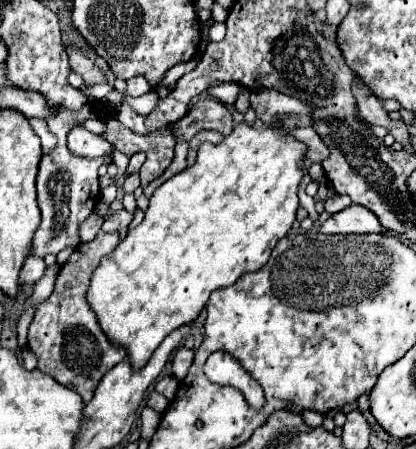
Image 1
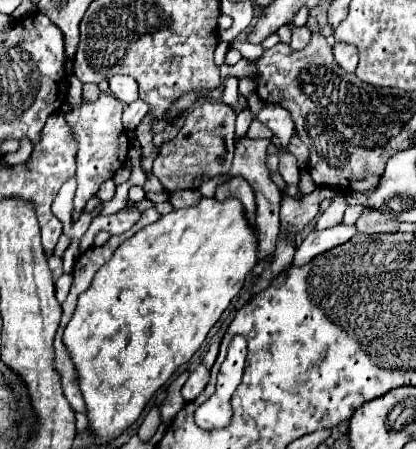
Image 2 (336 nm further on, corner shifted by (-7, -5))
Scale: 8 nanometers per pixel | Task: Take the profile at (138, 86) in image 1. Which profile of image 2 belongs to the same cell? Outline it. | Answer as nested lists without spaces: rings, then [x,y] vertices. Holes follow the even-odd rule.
[[[113,75],[109,79],[109,91],[121,103],[125,103],[125,105],[129,105],[129,103],[133,103],[133,101],[139,99],[139,95],[137,95],[137,83],[135,83],[135,79],[131,79],[127,75]]]

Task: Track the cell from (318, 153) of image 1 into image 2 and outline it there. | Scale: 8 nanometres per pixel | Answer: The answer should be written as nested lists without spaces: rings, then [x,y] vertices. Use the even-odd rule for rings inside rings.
[[[263,103],[257,119],[273,131],[273,135],[277,137],[277,141],[281,143],[281,147],[289,145],[289,139],[291,139],[291,135],[295,131],[295,125],[293,125],[293,119],[291,119],[291,115],[289,115],[287,109],[283,109],[279,105]]]

